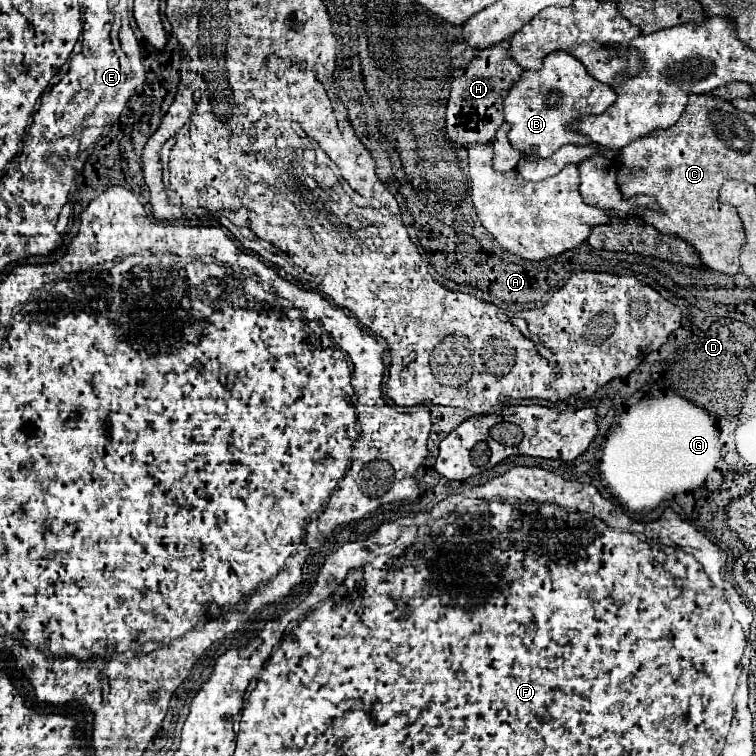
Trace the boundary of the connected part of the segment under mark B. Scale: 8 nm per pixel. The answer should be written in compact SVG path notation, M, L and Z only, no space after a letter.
M565 51L549 53L543 59L539 71L525 71L515 85L511 85L505 101L505 121L511 125L509 141L523 155L551 157L561 145L577 143L587 145L589 137L583 137L575 131L569 131L565 125L571 119L583 115L599 115L615 103L615 91L611 85L605 85L593 79L581 61Z

